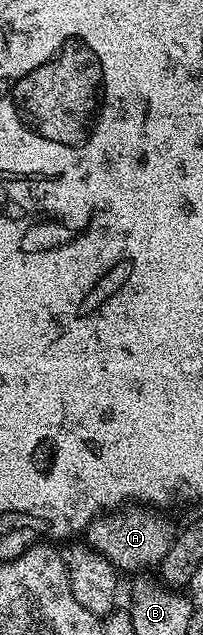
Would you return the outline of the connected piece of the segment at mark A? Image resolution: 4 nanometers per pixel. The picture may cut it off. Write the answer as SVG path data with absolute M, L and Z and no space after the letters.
M127 507L122 511L111 511L106 515L100 515L87 526L85 530L86 544L90 545L95 552L100 553L111 566L120 574L139 573L142 569L154 570L165 559L165 551L175 541L177 532L176 526L171 526L163 517L158 517L155 513L146 513L143 507Z

